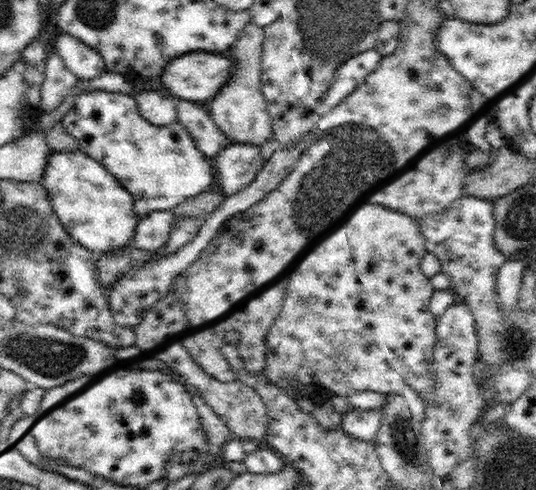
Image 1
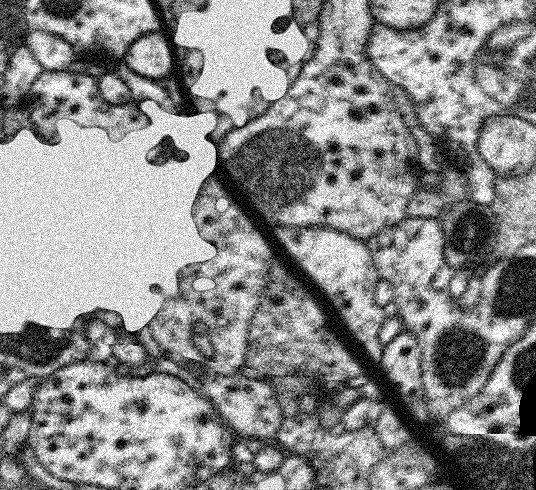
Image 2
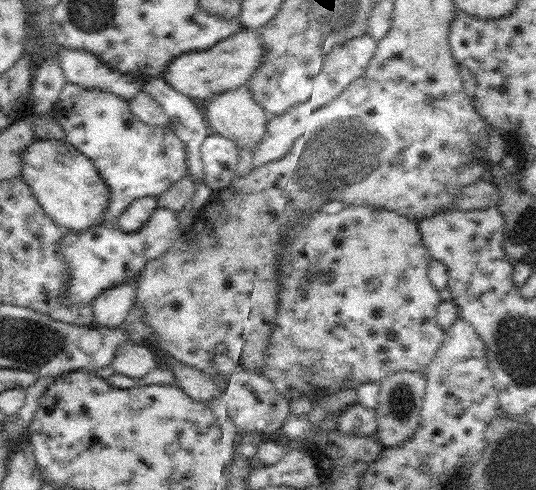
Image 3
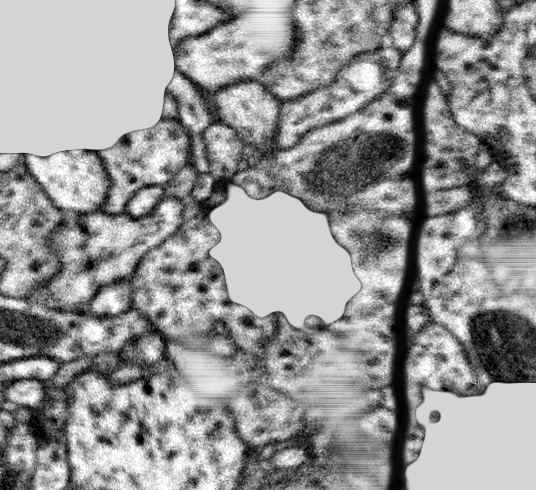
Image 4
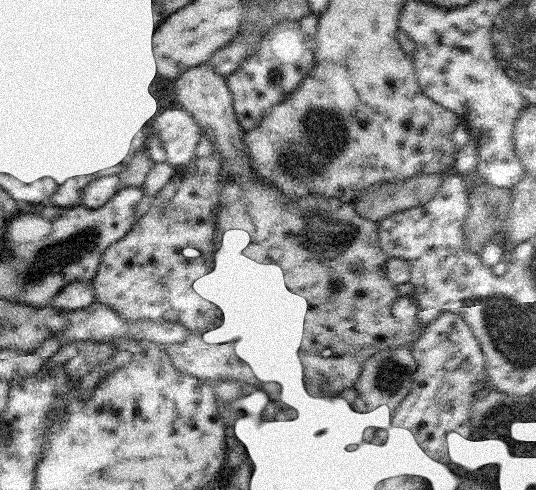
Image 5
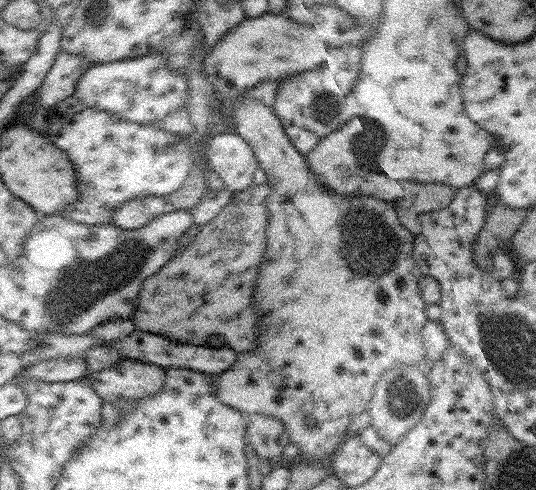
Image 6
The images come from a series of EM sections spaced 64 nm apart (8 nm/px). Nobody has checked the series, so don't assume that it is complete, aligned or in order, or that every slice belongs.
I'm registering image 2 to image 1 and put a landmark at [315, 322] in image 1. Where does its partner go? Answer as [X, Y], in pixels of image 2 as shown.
[307, 314]

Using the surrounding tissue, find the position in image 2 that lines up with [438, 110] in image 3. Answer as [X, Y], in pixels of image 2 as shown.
[368, 123]

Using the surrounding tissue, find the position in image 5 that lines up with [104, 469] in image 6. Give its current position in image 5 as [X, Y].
[79, 467]

